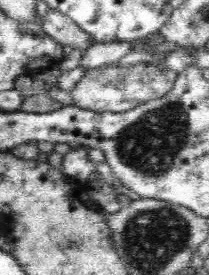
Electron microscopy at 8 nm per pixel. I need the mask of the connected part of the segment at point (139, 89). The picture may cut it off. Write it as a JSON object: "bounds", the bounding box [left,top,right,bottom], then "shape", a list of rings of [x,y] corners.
{"bounds":[72,62,178,113],"shape":[[[138,62],[126,68],[92,69],[72,89],[72,98],[76,100],[78,109],[90,110],[96,113],[126,113],[136,106],[143,105],[154,99],[159,99],[170,93],[178,78],[177,72],[156,74],[152,64]]]}

